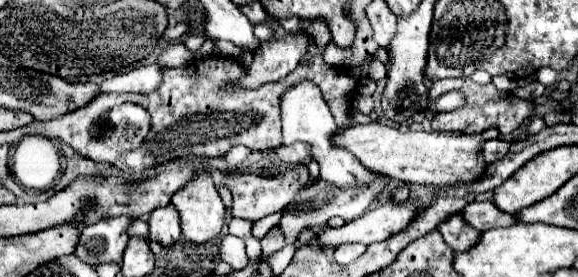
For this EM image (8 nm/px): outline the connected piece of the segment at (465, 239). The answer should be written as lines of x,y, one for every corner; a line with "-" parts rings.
461,214
449,216
445,222
439,224
437,230
443,234
445,242
455,252
467,252
481,240
481,232
477,232
475,228
469,228
469,224
465,224
465,220
461,220

